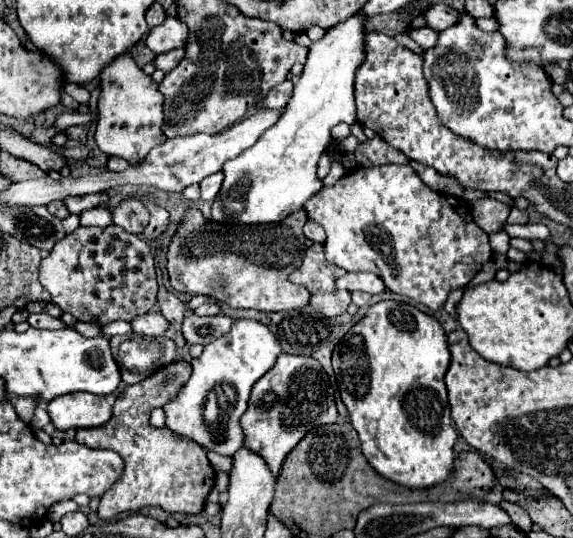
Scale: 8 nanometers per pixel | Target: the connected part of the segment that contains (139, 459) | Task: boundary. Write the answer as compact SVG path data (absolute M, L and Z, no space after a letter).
M176 361L158 369L152 377L146 377L142 383L128 385L124 393L114 403L114 415L108 423L100 427L78 429L76 441L86 447L112 449L124 459L124 477L116 481L108 493L100 499L98 517L104 521L114 519L120 513L136 513L142 507L160 507L170 515L196 515L204 509L206 497L216 483L214 467L210 465L206 451L196 445L192 439L172 433L170 429L158 429L148 423L152 409L162 407L168 397L174 397L188 381L190 363Z

